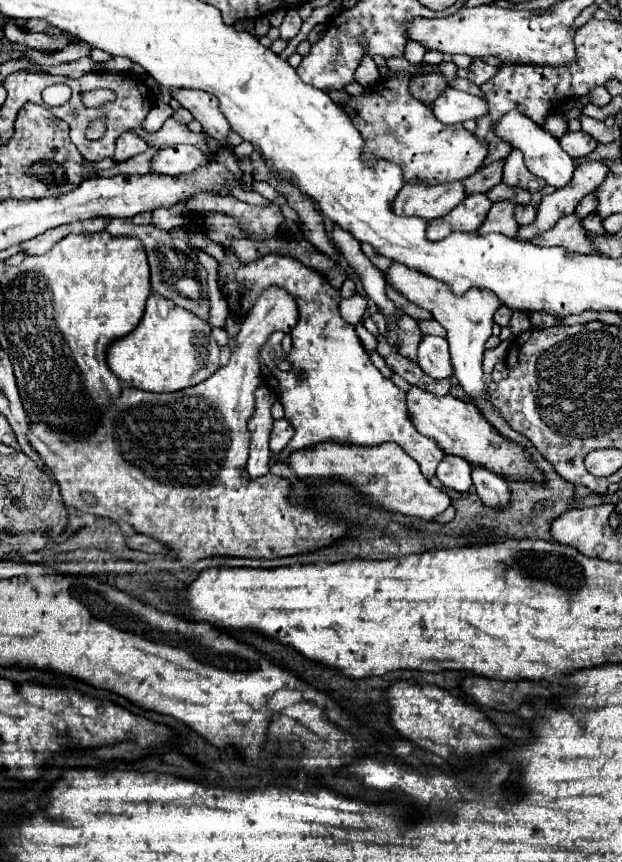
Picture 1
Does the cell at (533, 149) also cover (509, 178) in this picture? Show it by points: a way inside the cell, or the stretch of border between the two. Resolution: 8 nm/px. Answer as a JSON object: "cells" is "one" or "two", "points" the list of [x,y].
{"cells":"two","points":[[513,148],[519,149],[523,153],[523,160],[526,167],[528,167],[528,171],[534,173],[537,178],[542,178],[547,184]]}

